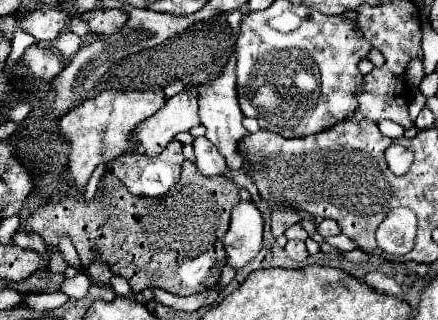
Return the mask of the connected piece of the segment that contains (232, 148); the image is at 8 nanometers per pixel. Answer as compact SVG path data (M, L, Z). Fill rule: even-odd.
M232 51L228 63L222 67L220 75L208 83L190 83L190 85L182 85L182 83L171 83L164 88L164 97L170 99L176 93L182 93L186 89L194 89L198 93L198 105L200 105L200 123L206 127L206 137L218 147L218 151L222 153L222 157L226 159L228 169L242 169L244 159L238 155L238 141L246 135L246 129L242 127L242 109L238 103L238 93L236 93L236 51Z

